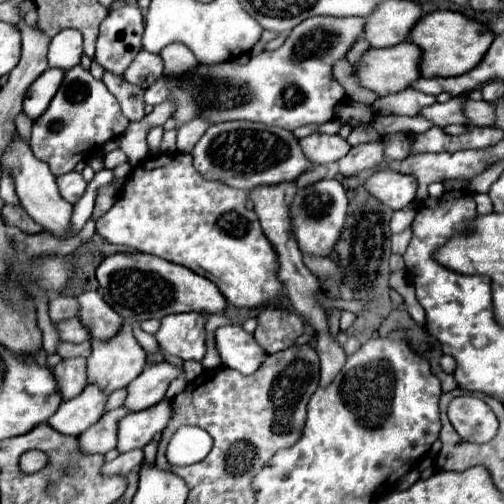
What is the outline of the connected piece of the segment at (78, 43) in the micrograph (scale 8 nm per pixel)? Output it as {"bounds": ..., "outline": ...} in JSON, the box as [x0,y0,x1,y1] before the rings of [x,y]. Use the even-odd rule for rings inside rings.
{"bounds":[49,29,83,69],"outline":[[[77,29],[59,31],[49,43],[49,67],[69,69],[79,65],[79,57],[83,53],[83,37]]]}

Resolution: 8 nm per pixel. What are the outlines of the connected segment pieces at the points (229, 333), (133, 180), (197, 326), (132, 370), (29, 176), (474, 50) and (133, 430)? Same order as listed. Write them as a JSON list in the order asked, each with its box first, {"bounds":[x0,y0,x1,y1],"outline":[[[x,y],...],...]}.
[{"bounds":[215,325,267,375],"outline":[[[241,325],[219,327],[215,331],[215,341],[221,361],[241,375],[253,375],[267,357],[261,345],[257,345],[255,337]]]},{"bounds":[97,153,283,307],"outline":[[[159,153],[159,157],[149,157],[145,161],[141,161],[125,179],[125,185],[123,185],[123,191],[119,193],[119,201],[101,217],[101,221],[97,221],[97,233],[107,239],[109,243],[119,243],[119,245],[127,245],[127,247],[133,247],[135,251],[143,251],[143,253],[151,253],[151,255],[157,255],[161,259],[167,259],[171,263],[177,263],[177,265],[183,265],[183,267],[189,267],[191,271],[195,271],[197,275],[203,275],[203,277],[209,277],[221,291],[221,295],[227,299],[227,303],[233,303],[237,307],[265,307],[265,305],[279,305],[279,299],[283,295],[283,287],[281,283],[277,281],[277,257],[273,253],[273,247],[269,245],[261,225],[259,225],[259,219],[255,215],[255,211],[249,211],[245,207],[245,201],[247,201],[247,193],[241,191],[241,189],[233,189],[229,185],[221,185],[219,181],[205,181],[195,169],[193,169],[193,163],[191,163],[191,155],[183,155],[183,153],[173,153],[173,155],[167,155],[167,153]]]},{"bounds":[157,313,205,361],"outline":[[[173,313],[161,319],[157,341],[163,353],[175,355],[183,361],[201,361],[205,357],[205,313]]]},{"bounds":[87,323,147,393],"outline":[[[123,323],[119,327],[117,335],[109,337],[109,341],[107,339],[91,339],[91,343],[93,343],[93,353],[87,359],[87,381],[97,383],[107,393],[127,387],[147,365],[147,355],[143,351],[143,347],[137,343],[137,339],[133,337],[133,329],[129,323]]]},{"bounds":[1,139,73,239],"outline":[[[21,139],[13,141],[13,145],[9,145],[9,151],[3,153],[1,157],[1,169],[9,169],[9,173],[15,179],[15,191],[19,197],[19,203],[23,205],[23,209],[29,213],[29,217],[39,223],[45,231],[49,231],[51,235],[63,239],[69,235],[71,231],[71,213],[73,207],[61,199],[59,189],[55,185],[55,175],[51,173],[49,165],[45,165],[43,161],[33,159],[33,153],[29,149],[29,145]]]},{"bounds":[407,11,493,77],"outline":[[[433,11],[415,23],[415,27],[409,31],[407,41],[421,49],[421,77],[455,77],[467,73],[473,69],[473,65],[477,65],[477,61],[481,61],[493,41],[493,33],[461,13]]]},{"bounds":[117,399,173,453],"outline":[[[163,399],[145,411],[129,413],[119,421],[117,449],[121,453],[131,449],[143,449],[151,439],[155,439],[159,433],[165,431],[171,417],[173,417],[173,407],[169,399]]]}]

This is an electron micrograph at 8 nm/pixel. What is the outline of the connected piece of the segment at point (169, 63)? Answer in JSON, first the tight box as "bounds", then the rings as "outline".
{"bounds":[159,43,197,77],"outline":[[[183,43],[167,45],[159,55],[165,63],[165,73],[169,73],[173,77],[177,77],[181,73],[187,73],[189,69],[193,69],[193,65],[197,65],[197,59],[193,57],[191,49],[185,47]]]}

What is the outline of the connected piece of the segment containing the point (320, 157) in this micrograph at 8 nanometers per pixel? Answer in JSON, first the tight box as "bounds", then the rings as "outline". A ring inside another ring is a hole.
{"bounds":[299,133,343,165],"outline":[[[313,133],[305,139],[299,139],[299,145],[305,157],[309,157],[309,161],[315,161],[319,165],[333,163],[343,157],[343,137],[339,135]]]}

